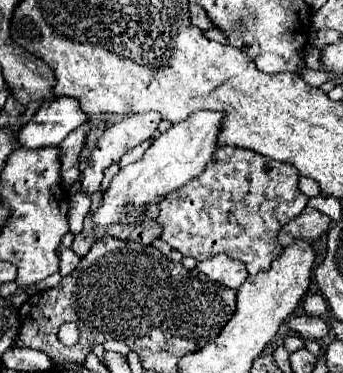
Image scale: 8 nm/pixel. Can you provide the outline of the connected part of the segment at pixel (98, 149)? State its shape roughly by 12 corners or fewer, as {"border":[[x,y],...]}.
{"border":[[157,112],[133,114],[97,140],[81,186],[93,194],[103,172],[161,122]]}

